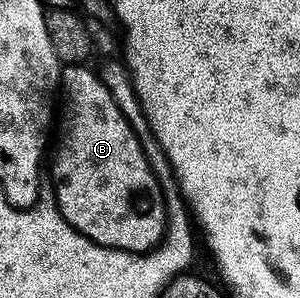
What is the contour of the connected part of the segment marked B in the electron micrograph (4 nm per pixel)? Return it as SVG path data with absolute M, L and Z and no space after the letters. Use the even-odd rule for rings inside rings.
M68 65L60 72L60 82L58 84L58 123L60 119L60 132L56 135L56 152L51 152L50 163L52 159L52 183L56 186L54 198L56 207L62 213L62 217L77 231L85 235L90 241L94 241L103 247L113 247L119 251L151 251L157 247L161 239L166 234L168 226L168 212L163 193L160 191L159 181L156 179L156 172L152 169L144 156L142 145L139 143L138 136L135 135L134 129L128 124L126 117L123 116L121 109L110 97L110 89L101 81L99 74L92 71L88 65Z

